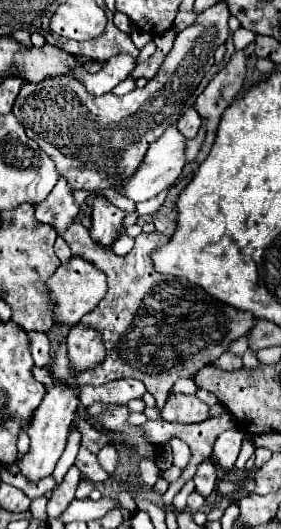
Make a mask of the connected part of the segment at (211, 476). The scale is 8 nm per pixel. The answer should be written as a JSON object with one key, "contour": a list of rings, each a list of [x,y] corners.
{"contour":[[[204,460],[198,466],[198,472],[194,476],[194,484],[196,484],[196,492],[202,496],[210,496],[210,492],[216,486],[216,476],[218,476],[218,468],[212,464],[212,460]]]}

